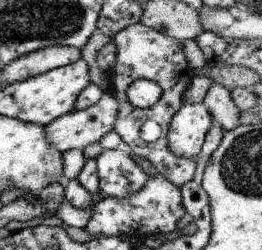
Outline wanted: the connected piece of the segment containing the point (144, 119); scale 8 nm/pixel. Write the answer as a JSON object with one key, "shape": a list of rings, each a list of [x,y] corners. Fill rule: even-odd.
{"shape":[[[142,23],[132,24],[120,30],[112,41],[117,47],[114,69],[109,74],[111,93],[117,101],[117,120],[113,130],[122,138],[123,146],[129,152],[148,159],[160,176],[181,188],[193,180],[197,171],[196,159],[178,157],[170,151],[168,142],[173,117],[183,106],[184,93],[192,85],[192,69],[184,57],[182,43]],[[137,79],[155,81],[162,88],[160,99],[151,108],[134,107],[125,96],[125,90]]]}

